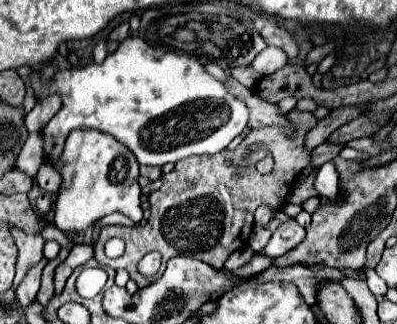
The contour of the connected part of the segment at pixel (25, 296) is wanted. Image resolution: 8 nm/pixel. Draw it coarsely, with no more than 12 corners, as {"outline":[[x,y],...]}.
{"outline":[[46,258],[32,266],[16,288],[18,306],[26,308],[40,290]]}

